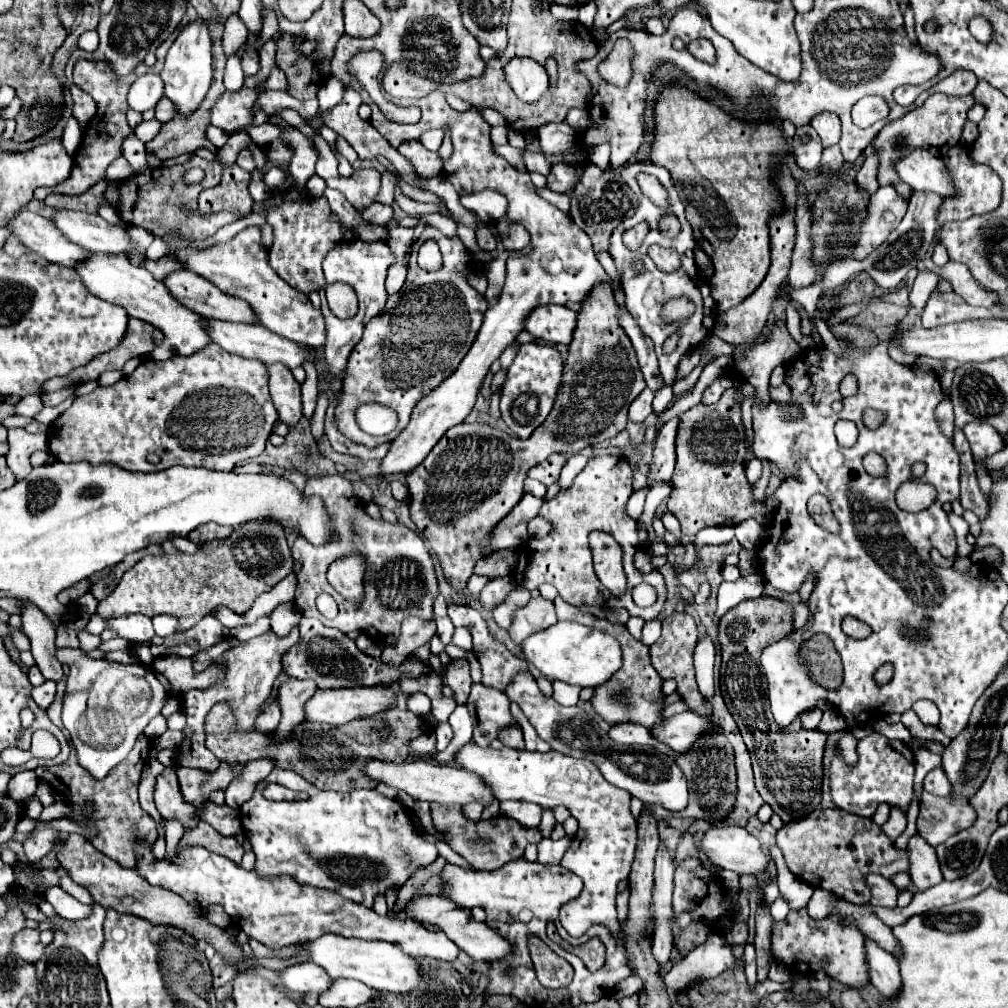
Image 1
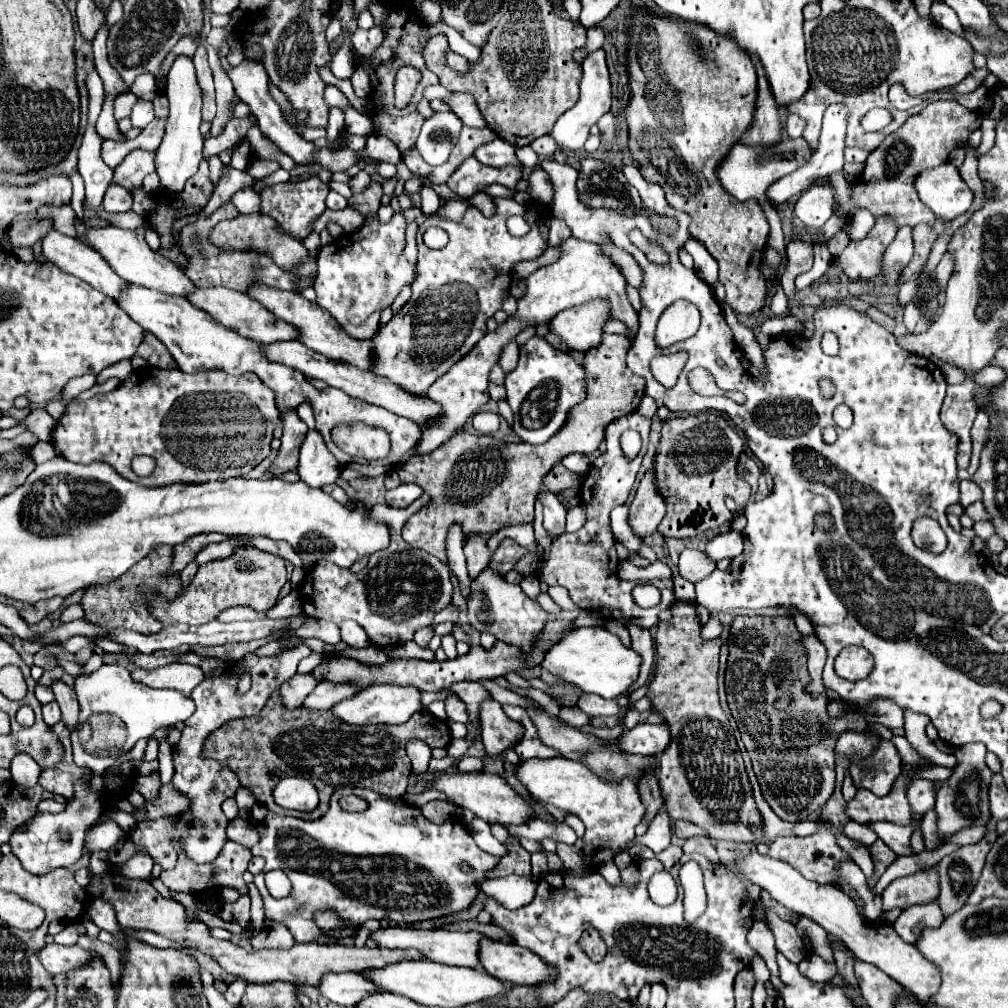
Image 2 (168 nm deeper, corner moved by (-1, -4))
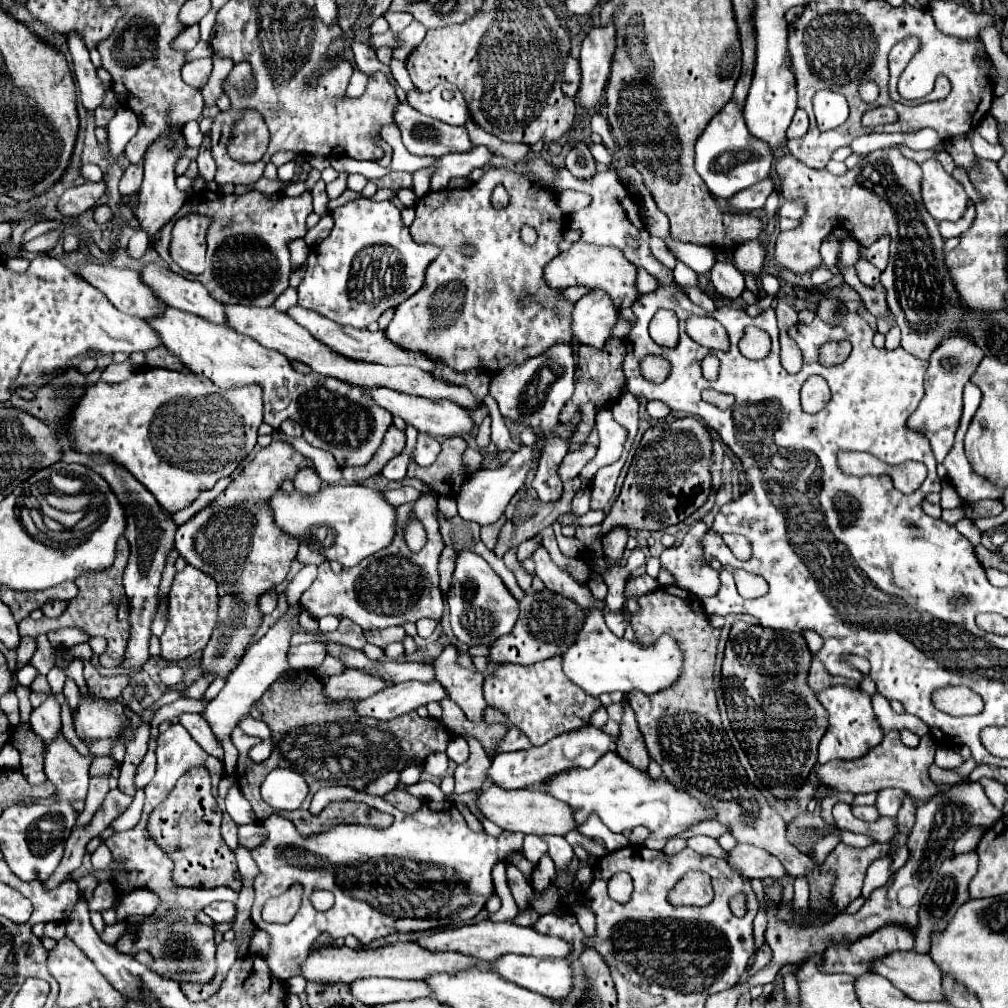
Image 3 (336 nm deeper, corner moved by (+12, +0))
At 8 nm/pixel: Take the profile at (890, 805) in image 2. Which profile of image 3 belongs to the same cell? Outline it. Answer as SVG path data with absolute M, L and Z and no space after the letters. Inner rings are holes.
M851 806L851 810L853 810L853 816L857 816L857 818L861 818L861 820L875 820L875 818L879 818L879 812L877 812L877 808L875 806Z

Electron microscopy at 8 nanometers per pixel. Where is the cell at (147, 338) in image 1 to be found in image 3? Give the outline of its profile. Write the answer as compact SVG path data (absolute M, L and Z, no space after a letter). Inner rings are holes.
M165 346L159 348L151 348L145 352L145 360L147 366L157 366L157 368L171 368L171 370L183 370L187 372L187 368L179 362L179 358L175 358Z

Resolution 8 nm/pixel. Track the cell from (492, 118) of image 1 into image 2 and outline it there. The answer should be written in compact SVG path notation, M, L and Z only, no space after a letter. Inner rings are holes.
M428 86L428 88L424 88L424 98L430 102L430 100L434 100L434 98L446 98L446 96L450 96L450 92L444 88L444 86Z

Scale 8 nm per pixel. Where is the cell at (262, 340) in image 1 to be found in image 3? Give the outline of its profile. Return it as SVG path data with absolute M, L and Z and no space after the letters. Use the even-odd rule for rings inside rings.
M361 386L361 390L381 408L385 408L389 414L403 418L407 424L415 426L419 432L427 432L431 436L461 436L473 428L473 420L469 418L469 412L461 406L455 406L455 402L447 400L427 400L411 394L401 394L399 390L391 390L385 386Z

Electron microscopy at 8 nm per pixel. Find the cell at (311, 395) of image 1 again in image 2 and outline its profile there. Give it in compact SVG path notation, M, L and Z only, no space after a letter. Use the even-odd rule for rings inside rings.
M310 430L302 448L300 448L300 464L298 464L300 480L312 488L322 488L326 484L336 482L340 476L340 464L328 452L324 438Z

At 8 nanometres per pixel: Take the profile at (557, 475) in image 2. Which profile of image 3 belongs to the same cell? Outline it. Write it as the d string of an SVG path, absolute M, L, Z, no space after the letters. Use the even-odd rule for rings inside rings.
M583 444L581 448L575 448L575 450L569 450L567 456L563 458L563 462L559 464L557 468L557 474L563 482L567 480L573 480L581 474L581 468L595 456L597 448L595 446L589 446L589 444Z

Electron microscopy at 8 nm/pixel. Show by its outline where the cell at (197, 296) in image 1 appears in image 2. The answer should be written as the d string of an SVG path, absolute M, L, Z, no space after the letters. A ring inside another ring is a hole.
M218 286L218 288L196 288L196 292L192 292L188 296L188 300L194 306L208 312L218 322L222 322L226 328L238 332L240 336L252 338L256 342L274 344L274 342L284 342L284 340L298 340L298 330L292 324L274 318L274 314L270 310L266 310L260 302L256 302L248 294L240 294L240 292L222 288L222 286Z

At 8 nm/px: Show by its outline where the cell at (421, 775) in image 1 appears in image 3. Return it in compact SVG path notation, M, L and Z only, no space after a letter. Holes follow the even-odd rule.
M491 782L491 786L479 788L475 792L475 804L487 820L495 822L497 826L501 826L503 830L509 830L509 832L535 834L535 836L543 836L543 834L565 836L569 830L577 828L573 814L571 814L571 808L565 802L551 798L543 790L527 790L527 788L505 790L501 786L497 786L495 782Z

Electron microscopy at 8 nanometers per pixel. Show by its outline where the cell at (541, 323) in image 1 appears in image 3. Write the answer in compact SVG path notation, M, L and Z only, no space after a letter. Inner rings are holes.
M591 290L575 302L571 332L577 342L599 348L611 336L611 328L617 320L619 310L613 306L611 298L603 290Z

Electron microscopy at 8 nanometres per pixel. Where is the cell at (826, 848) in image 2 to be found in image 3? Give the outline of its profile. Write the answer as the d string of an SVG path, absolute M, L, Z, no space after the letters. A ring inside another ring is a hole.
M737 844L731 852L729 852L729 860L733 870L745 874L747 878L759 878L759 880L779 880L783 876L787 876L787 870L783 868L783 864L779 862L777 856L769 854L763 848L757 848L753 844Z

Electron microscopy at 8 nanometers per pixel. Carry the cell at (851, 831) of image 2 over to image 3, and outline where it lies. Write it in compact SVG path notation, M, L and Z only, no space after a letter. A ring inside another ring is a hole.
M841 832L841 842L849 844L849 846L859 846L859 848L873 844L871 838L867 838L863 834L853 834L853 832Z

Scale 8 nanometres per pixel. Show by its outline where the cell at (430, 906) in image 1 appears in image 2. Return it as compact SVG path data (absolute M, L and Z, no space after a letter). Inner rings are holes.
M480 942L480 964L488 974L514 986L536 986L556 978L556 968L512 942Z

